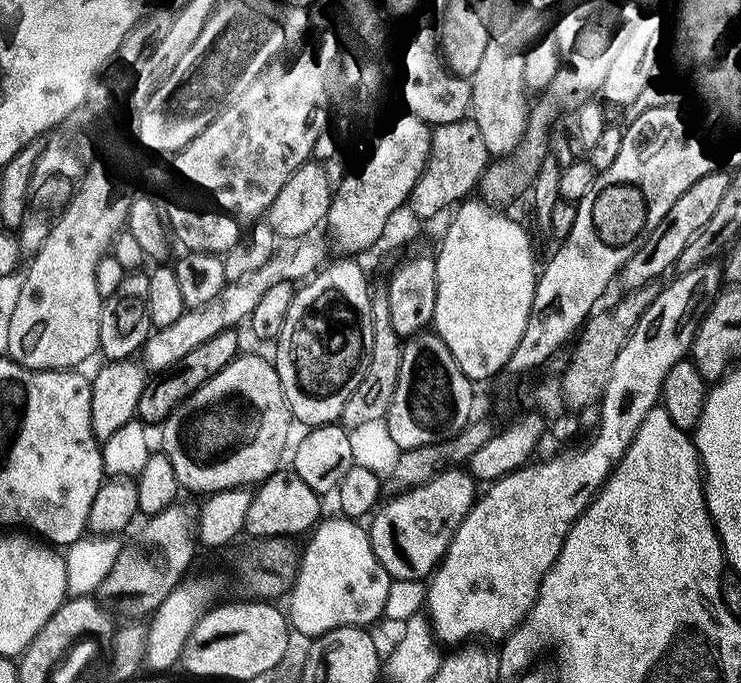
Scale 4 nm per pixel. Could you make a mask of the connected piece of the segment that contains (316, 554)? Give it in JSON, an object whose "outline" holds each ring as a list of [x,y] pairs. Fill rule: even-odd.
{"outline":[[[336,514],[333,520],[321,519],[307,540],[308,545],[302,548],[296,579],[287,597],[289,625],[311,638],[338,626],[375,625],[384,616],[393,579],[378,562],[367,527],[355,519]]]}

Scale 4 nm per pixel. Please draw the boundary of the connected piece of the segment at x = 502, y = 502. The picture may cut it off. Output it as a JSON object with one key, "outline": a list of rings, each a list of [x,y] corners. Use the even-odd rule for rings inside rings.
{"outline":[[[707,262],[673,279],[669,279],[658,298],[650,302],[646,314],[638,318],[630,338],[626,338],[626,346],[618,350],[618,358],[614,358],[614,370],[610,370],[610,382],[606,382],[604,395],[598,401],[600,425],[589,438],[588,445],[577,452],[560,452],[550,457],[545,464],[529,463],[489,483],[488,493],[485,496],[483,493],[477,499],[466,514],[462,526],[458,526],[448,552],[426,584],[426,616],[431,623],[432,635],[441,645],[460,646],[471,641],[468,640],[471,636],[503,642],[524,623],[538,598],[546,574],[562,550],[572,523],[584,513],[592,497],[612,475],[612,469],[624,457],[630,442],[634,442],[634,434],[638,434],[642,422],[646,422],[646,414],[660,404],[660,391],[666,382],[666,374],[670,374],[674,365],[691,353],[700,317],[716,299],[717,292],[721,291],[722,268],[719,263]]]}

